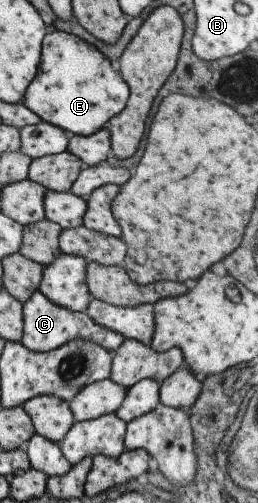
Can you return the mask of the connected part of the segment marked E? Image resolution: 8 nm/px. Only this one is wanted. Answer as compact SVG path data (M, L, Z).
M52 30L43 39L39 71L27 87L22 102L42 122L59 127L70 135L89 136L100 131L104 126L108 126L108 122L125 109L129 95L129 87L116 65L112 64L101 51L97 51L93 45L89 45L71 33Z

